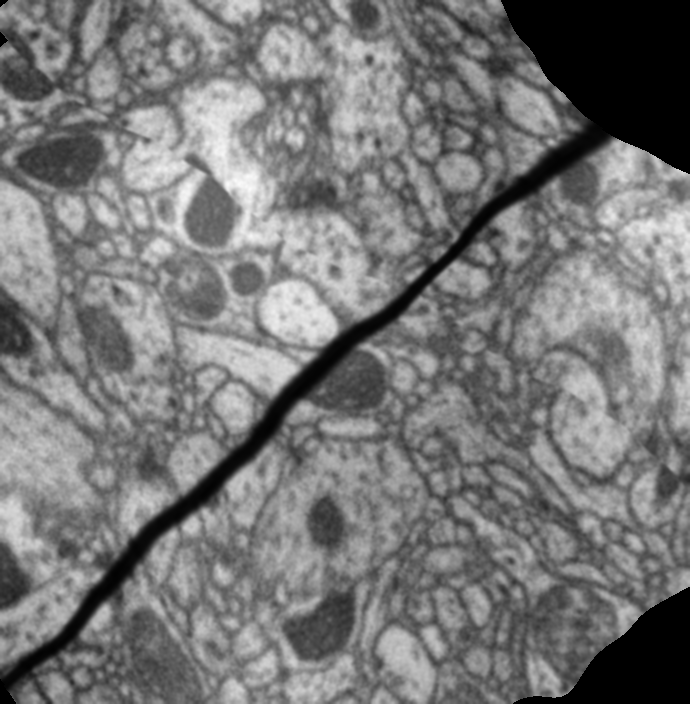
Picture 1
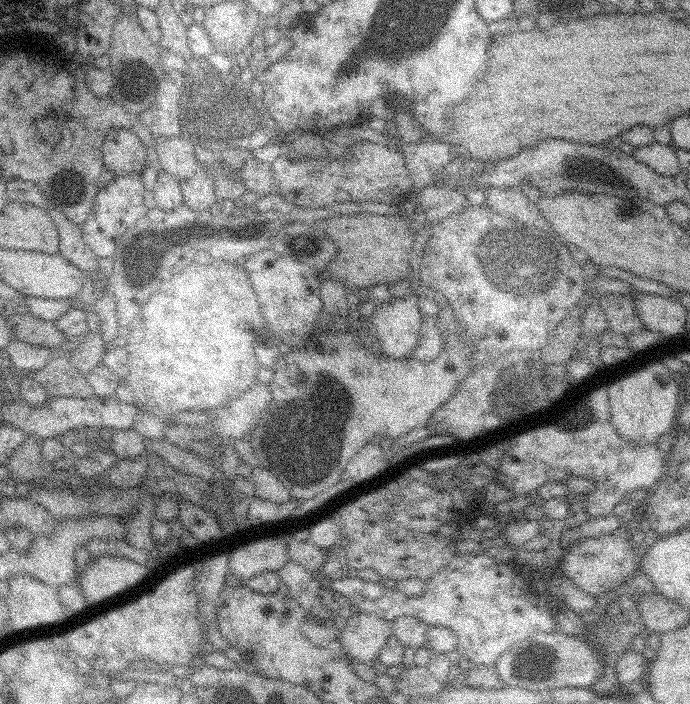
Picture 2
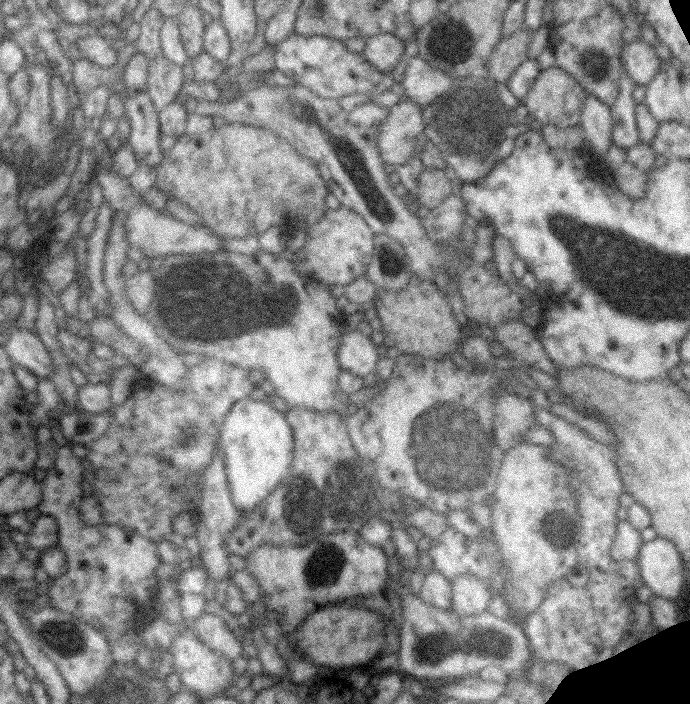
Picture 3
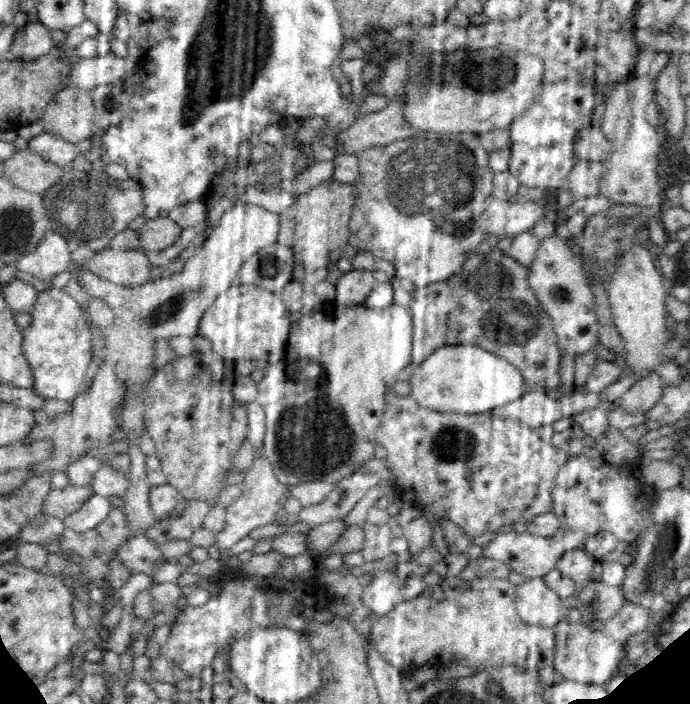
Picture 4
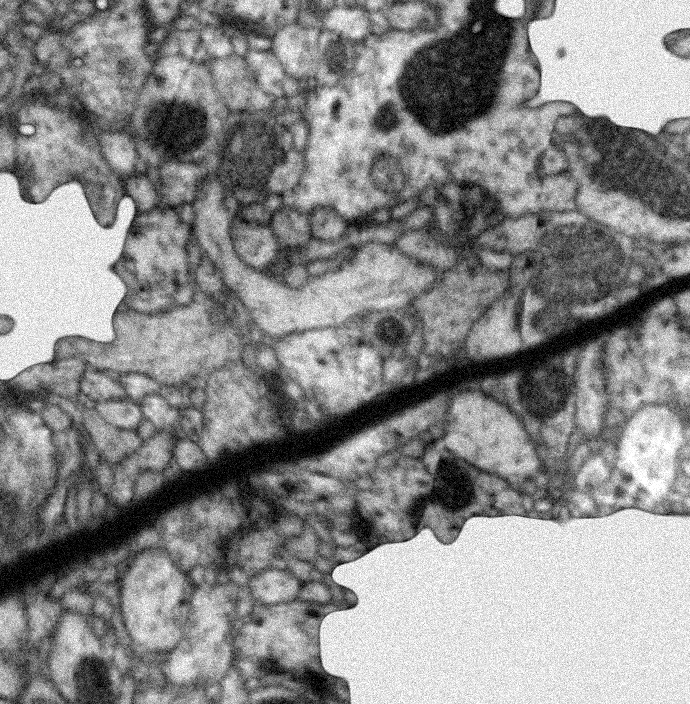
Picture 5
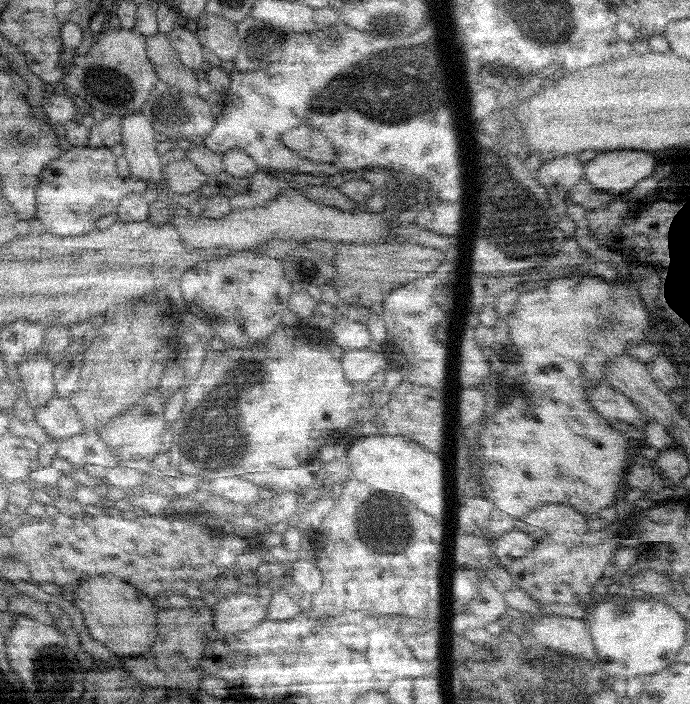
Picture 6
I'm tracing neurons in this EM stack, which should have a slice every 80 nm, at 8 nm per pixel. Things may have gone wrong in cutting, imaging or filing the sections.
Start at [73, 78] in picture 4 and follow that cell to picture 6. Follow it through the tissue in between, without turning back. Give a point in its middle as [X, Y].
[289, 16]

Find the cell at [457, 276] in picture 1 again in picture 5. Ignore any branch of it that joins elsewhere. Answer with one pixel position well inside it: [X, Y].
[273, 587]

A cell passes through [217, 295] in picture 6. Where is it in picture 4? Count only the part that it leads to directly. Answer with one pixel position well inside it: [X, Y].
[244, 322]

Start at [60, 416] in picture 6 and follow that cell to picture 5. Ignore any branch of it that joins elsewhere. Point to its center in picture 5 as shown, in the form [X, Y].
[189, 456]

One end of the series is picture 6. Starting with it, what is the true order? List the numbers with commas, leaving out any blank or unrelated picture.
6, 5, 4, 3, 2, 1

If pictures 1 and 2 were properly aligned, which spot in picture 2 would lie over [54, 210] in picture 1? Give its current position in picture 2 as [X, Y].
[661, 298]

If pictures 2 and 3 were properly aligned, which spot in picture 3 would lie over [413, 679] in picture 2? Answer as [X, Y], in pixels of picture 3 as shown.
[2, 550]

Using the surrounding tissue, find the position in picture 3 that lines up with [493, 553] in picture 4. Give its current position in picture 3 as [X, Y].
[65, 461]

